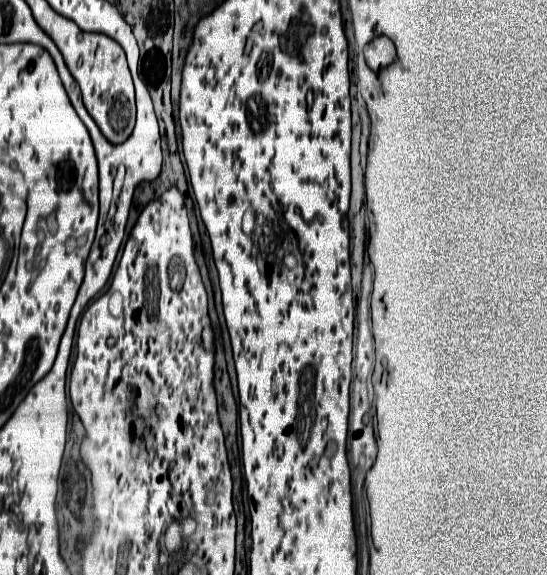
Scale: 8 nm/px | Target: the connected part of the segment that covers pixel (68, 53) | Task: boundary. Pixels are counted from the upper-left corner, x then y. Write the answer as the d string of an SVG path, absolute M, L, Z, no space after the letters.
M62 26L62 30L58 30L58 34L48 34L48 36L54 40L58 50L62 52L70 74L78 82L88 114L98 124L100 132L108 138L108 102L116 102L116 98L112 100L112 98L108 98L108 94L114 94L114 92L122 94L120 90L124 90L124 94L128 94L132 98L132 106L134 106L134 86L132 86L124 50L120 48L120 44L116 40L112 40L104 34L82 32L78 26Z

